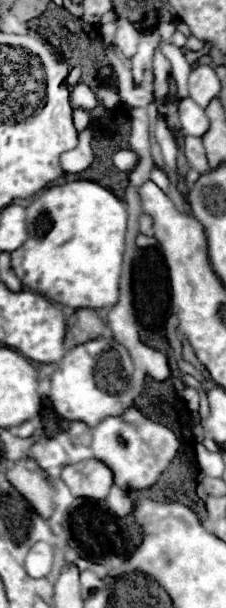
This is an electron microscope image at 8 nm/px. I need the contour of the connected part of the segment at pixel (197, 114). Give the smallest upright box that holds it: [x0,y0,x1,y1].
[178,98,210,138]

